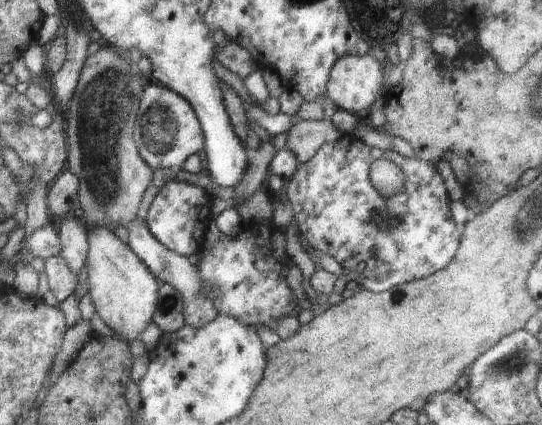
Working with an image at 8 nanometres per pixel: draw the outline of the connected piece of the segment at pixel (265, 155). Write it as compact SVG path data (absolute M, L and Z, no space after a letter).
M272 138L262 142L258 149L252 152L248 165L236 183L235 201L238 203L252 195L255 191L265 188L267 171L274 157Z

